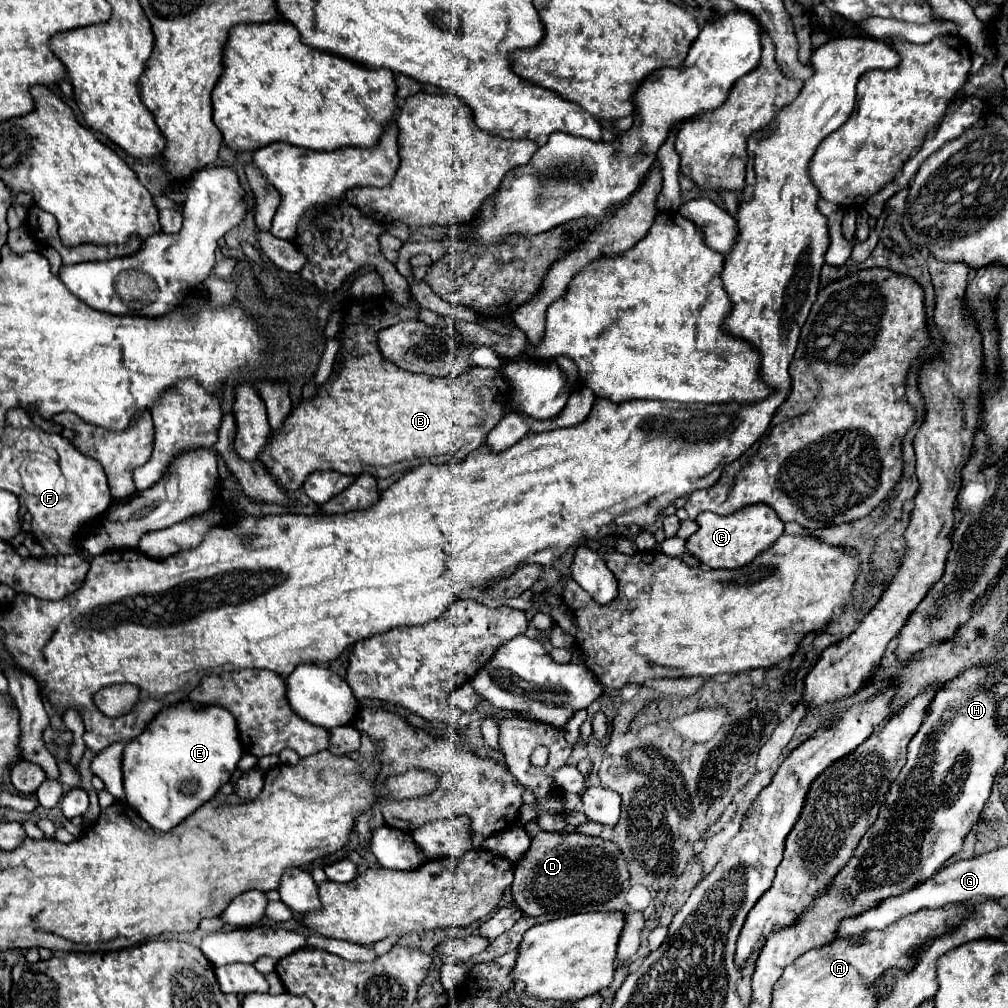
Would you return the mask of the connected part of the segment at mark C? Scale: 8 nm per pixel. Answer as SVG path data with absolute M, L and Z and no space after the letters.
M767 504L747 506L731 516L719 516L713 512L705 512L697 516L695 522L699 524L699 530L687 538L685 546L689 554L693 554L701 564L713 570L715 568L733 570L733 568L741 568L753 562L757 554L767 550L769 544L773 544L783 534L783 522L779 520L777 512L773 512L773 508L769 508Z

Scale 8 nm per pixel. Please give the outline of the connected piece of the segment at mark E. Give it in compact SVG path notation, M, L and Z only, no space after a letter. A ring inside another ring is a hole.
M185 702L161 714L141 736L127 744L123 752L123 786L127 802L141 818L151 828L167 832L231 780L243 748L237 736L237 722L225 708L195 708Z

